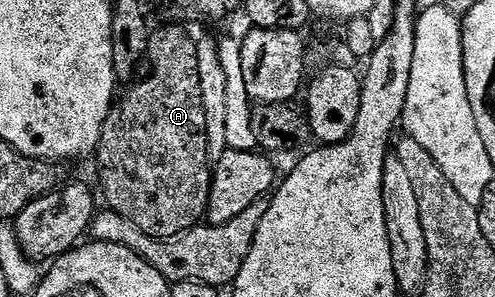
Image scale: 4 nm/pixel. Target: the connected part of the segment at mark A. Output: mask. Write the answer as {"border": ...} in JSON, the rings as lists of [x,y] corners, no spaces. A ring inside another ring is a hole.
{"border":[[[171,24],[168,28],[156,27],[149,38],[147,47],[146,63],[151,63],[151,73],[143,81],[132,83],[126,90],[127,97],[123,101],[120,99],[117,106],[112,107],[107,116],[105,126],[101,130],[101,138],[97,149],[99,156],[99,180],[103,183],[103,196],[107,199],[106,207],[112,212],[121,214],[121,218],[129,218],[137,230],[149,234],[158,240],[168,240],[174,236],[179,236],[183,232],[188,232],[190,228],[200,227],[204,223],[211,197],[211,178],[213,175],[213,161],[211,151],[207,148],[207,131],[205,130],[205,106],[201,102],[201,78],[197,74],[197,40],[191,37],[183,28]]]}

